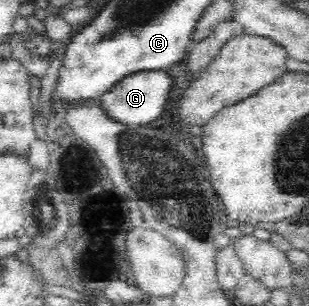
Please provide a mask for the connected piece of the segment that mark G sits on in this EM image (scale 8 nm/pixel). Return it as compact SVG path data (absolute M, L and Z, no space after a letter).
M139 72L118 81L109 91L98 97L96 104L110 121L117 124L147 125L149 121L155 121L163 111L170 90L169 77L165 73Z

